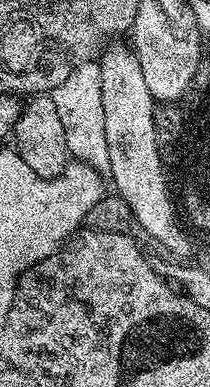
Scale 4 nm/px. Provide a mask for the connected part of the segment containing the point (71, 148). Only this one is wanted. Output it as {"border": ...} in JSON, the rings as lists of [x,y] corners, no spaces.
{"border":[[[82,63],[70,74],[61,86],[53,88],[51,93],[54,106],[66,132],[66,144],[69,155],[87,167],[107,165],[109,152],[106,146],[105,111],[102,107],[101,72],[99,63]]]}

